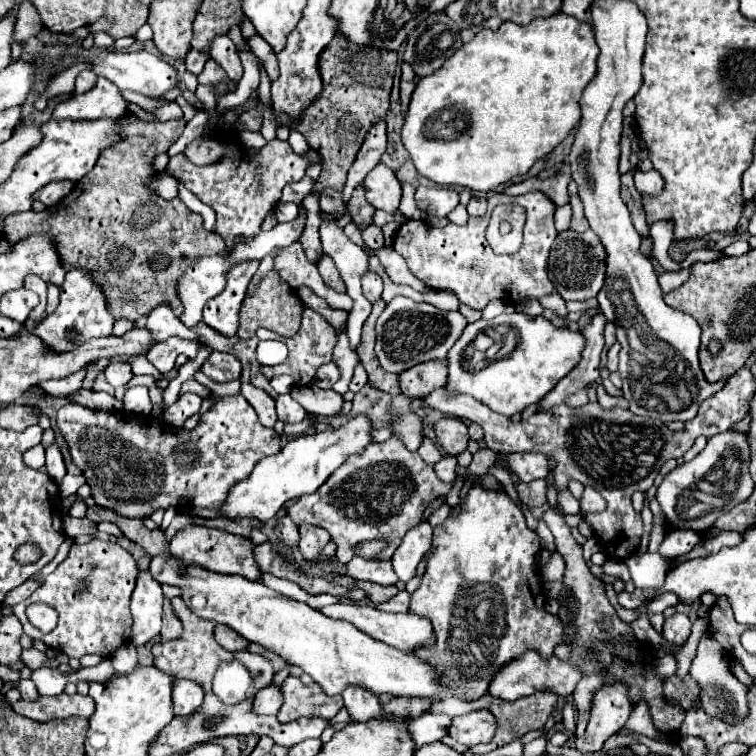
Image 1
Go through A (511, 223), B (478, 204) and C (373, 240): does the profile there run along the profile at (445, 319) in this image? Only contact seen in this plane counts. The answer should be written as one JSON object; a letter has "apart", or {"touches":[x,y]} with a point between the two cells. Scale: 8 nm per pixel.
{"A":"apart","B":"apart","C":"apart"}

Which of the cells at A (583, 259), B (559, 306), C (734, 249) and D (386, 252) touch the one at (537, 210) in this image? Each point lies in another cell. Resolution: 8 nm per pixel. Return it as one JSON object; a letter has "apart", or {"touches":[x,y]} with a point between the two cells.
{"A":{"touches":[547,264]},"B":{"touches":[546,294]},"C":"apart","D":{"touches":[408,268]}}

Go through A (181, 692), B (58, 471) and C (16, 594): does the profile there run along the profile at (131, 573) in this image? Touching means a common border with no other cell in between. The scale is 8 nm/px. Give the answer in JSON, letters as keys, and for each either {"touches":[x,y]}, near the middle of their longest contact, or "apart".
{"A":"apart","B":"apart","C":{"touches":[30,594]}}

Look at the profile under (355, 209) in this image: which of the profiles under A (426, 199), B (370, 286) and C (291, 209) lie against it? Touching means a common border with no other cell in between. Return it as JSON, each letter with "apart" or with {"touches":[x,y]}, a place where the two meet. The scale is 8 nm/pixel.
{"A":"apart","B":"apart","C":"apart"}

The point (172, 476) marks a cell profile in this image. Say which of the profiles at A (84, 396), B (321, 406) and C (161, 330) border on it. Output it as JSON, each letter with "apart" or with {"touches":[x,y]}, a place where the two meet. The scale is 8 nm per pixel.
{"A":{"touches":[96,409]},"B":"apart","C":"apart"}

